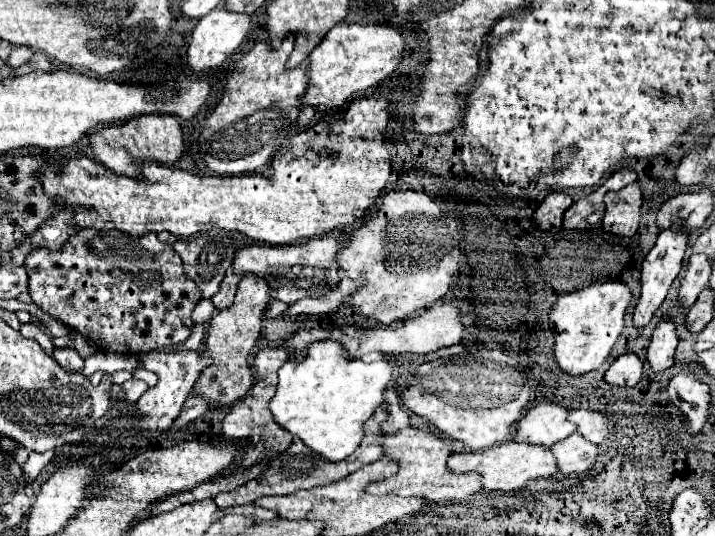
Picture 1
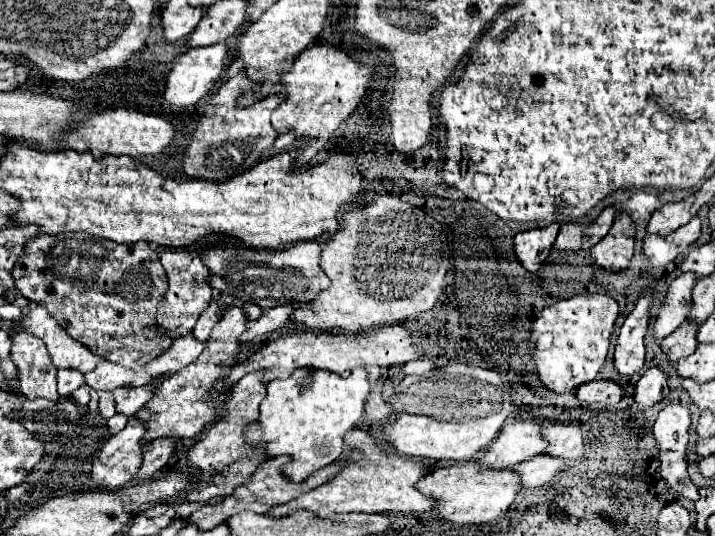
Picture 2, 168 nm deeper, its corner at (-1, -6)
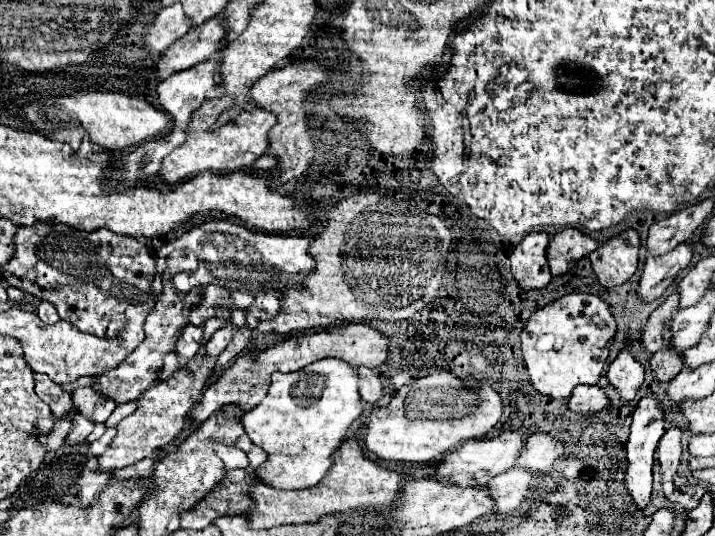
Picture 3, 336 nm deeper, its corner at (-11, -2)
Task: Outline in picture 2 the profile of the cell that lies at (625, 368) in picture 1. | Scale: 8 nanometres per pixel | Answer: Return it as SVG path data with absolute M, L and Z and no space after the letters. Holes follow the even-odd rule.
M595 379L595 381L583 383L581 387L577 387L579 401L587 405L613 407L623 399L623 395L625 395L623 385L609 381L609 379Z

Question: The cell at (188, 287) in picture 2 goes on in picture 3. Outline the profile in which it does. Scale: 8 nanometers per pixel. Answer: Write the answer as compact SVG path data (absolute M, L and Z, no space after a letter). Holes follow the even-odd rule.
M177 249L169 259L167 259L167 271L163 275L163 293L161 297L157 299L157 305L151 309L147 321L145 321L145 341L139 345L139 349L135 349L133 353L129 353L115 369L111 371L105 371L101 375L95 375L95 383L91 385L95 389L97 395L103 395L103 397L109 397L113 399L117 405L119 403L129 403L129 401L137 401L139 395L143 391L147 391L147 387L151 387L157 379L157 371L161 369L163 365L163 357L175 349L175 343L181 335L181 331L189 325L189 313L191 313L191 307L193 303L197 303L201 299L201 295L197 293L197 289L191 289L189 295L185 297L177 297L175 293L175 287L173 287L173 281L171 277L177 273L177 271L195 271L199 265L197 257L193 255L193 251L189 249Z

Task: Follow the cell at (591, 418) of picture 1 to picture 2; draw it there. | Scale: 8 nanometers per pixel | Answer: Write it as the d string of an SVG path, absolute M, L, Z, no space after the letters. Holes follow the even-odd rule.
M577 421L577 427L569 427L571 423L549 423L543 425L543 437L549 439L549 447L545 449L547 455L561 455L563 459L581 459L585 453L585 437L583 429Z

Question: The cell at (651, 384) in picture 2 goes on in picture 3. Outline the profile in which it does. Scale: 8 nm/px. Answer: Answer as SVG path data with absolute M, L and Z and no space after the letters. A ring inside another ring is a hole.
M653 395L643 397L637 403L637 409L633 413L633 423L631 423L631 433L627 439L627 471L625 471L625 487L629 497L633 499L637 509L645 509L649 499L651 499L651 467L653 467L653 453L657 447L657 441L665 433L665 423L663 423L663 411L661 405Z

